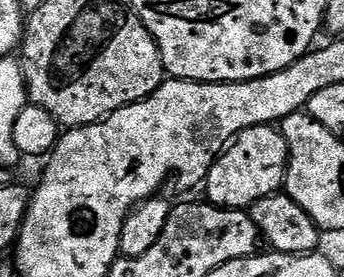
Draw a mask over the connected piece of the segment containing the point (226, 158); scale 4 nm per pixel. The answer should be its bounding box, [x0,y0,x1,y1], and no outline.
[204,125,290,210]

